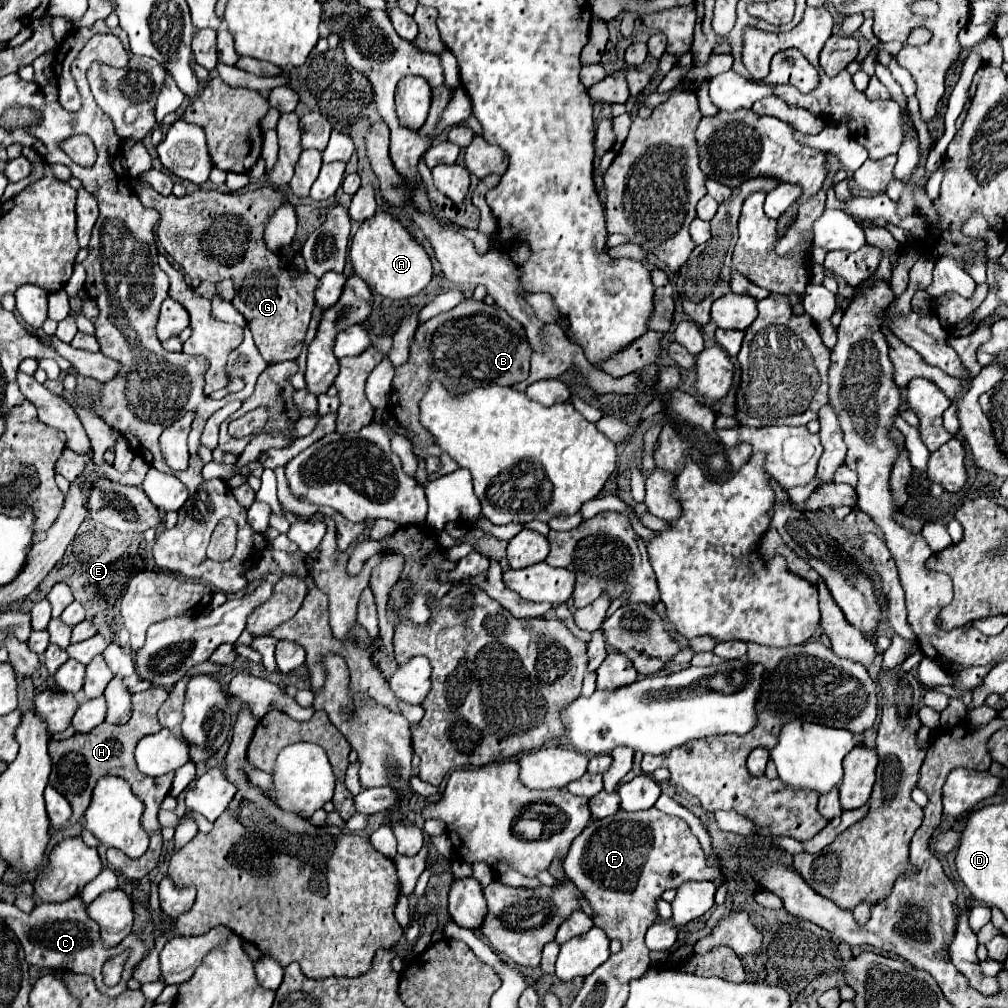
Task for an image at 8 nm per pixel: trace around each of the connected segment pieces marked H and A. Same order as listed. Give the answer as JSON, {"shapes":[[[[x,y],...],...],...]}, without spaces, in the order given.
{"shapes":[[[[152,687],[152,689],[146,689],[146,691],[140,691],[140,693],[134,693],[132,695],[132,717],[126,725],[110,725],[110,723],[102,723],[98,727],[94,727],[90,733],[86,735],[76,735],[76,737],[70,737],[70,739],[62,739],[62,741],[50,741],[48,745],[48,751],[50,751],[50,757],[52,757],[52,773],[50,773],[50,785],[54,789],[58,789],[72,805],[74,809],[74,817],[70,821],[76,823],[86,807],[90,805],[90,795],[92,795],[92,789],[96,785],[96,781],[104,775],[118,775],[122,779],[126,779],[132,787],[132,791],[144,801],[146,805],[146,811],[144,811],[144,817],[142,817],[142,823],[150,835],[150,847],[148,851],[140,857],[140,859],[128,859],[122,851],[118,849],[108,849],[106,853],[106,859],[110,865],[114,865],[120,873],[124,873],[128,879],[132,881],[138,881],[142,877],[146,877],[158,863],[160,859],[160,849],[162,849],[162,835],[160,835],[160,825],[158,825],[158,819],[156,819],[156,813],[160,809],[160,803],[162,799],[168,795],[171,789],[172,780],[174,778],[174,772],[162,775],[156,778],[146,777],[142,775],[136,767],[128,767],[128,763],[134,763],[134,747],[136,743],[144,737],[144,735],[150,735],[150,733],[156,733],[160,731],[160,723],[158,723],[158,717],[156,717],[156,711],[160,709],[160,705],[168,699],[168,691],[162,689],[162,687]]],[[[378,211],[372,219],[358,227],[348,257],[354,273],[360,275],[370,285],[370,289],[390,299],[414,297],[432,279],[432,263],[424,247],[416,243],[406,227],[386,211]]]]}

